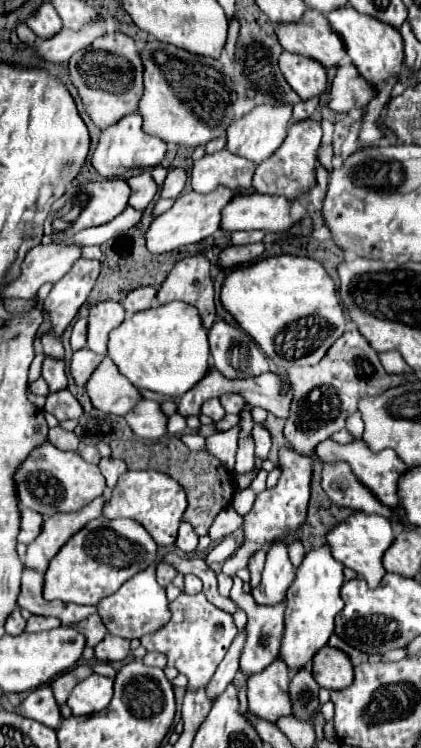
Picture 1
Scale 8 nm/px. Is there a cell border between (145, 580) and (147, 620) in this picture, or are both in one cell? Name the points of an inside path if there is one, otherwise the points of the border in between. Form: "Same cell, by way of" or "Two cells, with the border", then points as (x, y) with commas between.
Same cell, by way of (146, 600)

